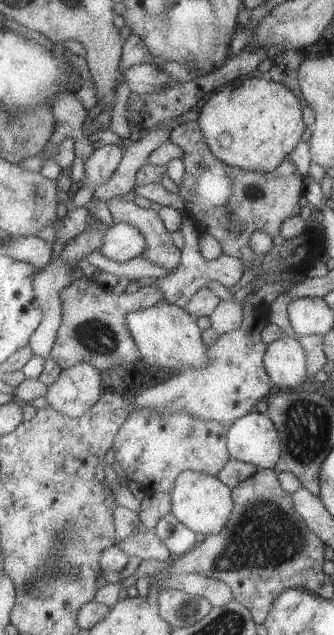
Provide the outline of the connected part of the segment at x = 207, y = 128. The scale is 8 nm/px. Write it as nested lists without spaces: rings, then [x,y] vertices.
[[[254,74],[223,85],[207,95],[198,106],[196,122],[210,153],[218,161],[238,169],[268,173],[288,157],[307,128],[302,122],[301,109],[300,103],[287,87],[278,82],[266,82]]]

